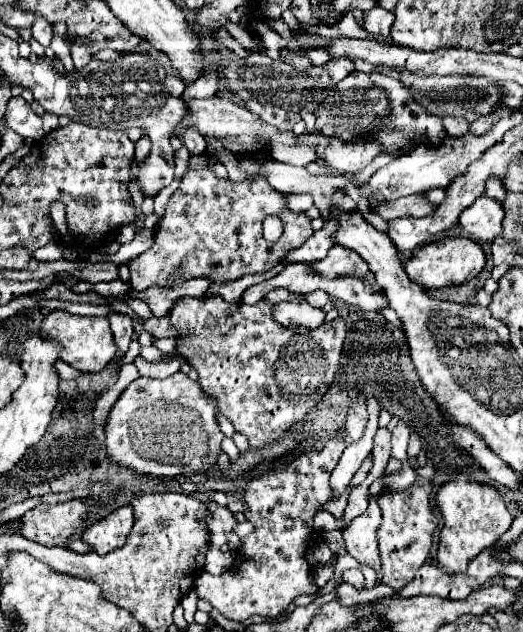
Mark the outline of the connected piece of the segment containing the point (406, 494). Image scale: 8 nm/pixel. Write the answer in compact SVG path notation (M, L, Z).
M417 477L417 481L405 491L383 491L379 497L379 507L383 513L381 527L377 531L381 549L381 583L393 589L401 589L415 577L415 571L425 563L431 549L431 535L437 527L437 517L429 505L431 481Z

